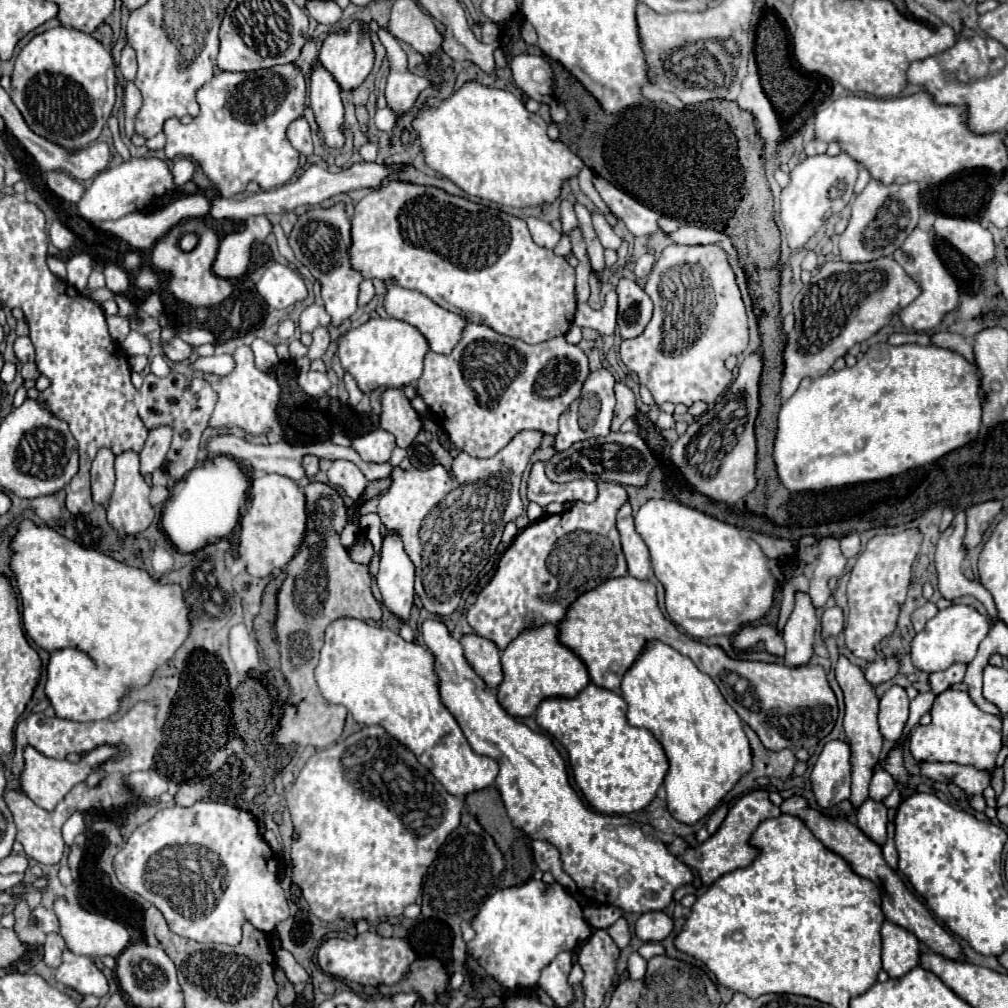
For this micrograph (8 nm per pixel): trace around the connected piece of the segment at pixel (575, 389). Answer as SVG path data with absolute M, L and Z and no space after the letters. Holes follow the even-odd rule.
M467 323L461 333L461 341L449 355L427 351L425 369L421 379L417 381L417 395L427 403L427 407L431 407L433 413L441 417L443 429L449 433L449 439L457 445L457 449L473 457L493 457L521 431L541 431L545 435L557 435L557 419L573 403L573 399L581 395L581 383L587 379L587 375L587 355L577 345L567 343L563 337L527 345L519 339L499 335L491 327ZM465 375L487 375L487 393L485 385L481 385L479 401L473 391L475 385L471 385Z

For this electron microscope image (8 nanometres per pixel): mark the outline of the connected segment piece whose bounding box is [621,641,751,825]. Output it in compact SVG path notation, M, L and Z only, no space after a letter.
M661 641L645 643L645 649L621 679L621 695L629 707L627 721L633 727L649 729L665 749L665 755L669 759L669 771L663 785L667 791L667 809L677 821L693 825L705 815L709 815L709 811L719 805L719 801L727 795L727 791L733 789L741 775L751 769L751 749L739 715L725 701L711 677L701 673L689 657L677 653L669 645Z

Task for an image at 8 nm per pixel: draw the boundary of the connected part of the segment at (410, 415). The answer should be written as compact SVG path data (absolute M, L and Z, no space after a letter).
M387 389L383 393L381 427L397 437L397 447L409 447L421 431L419 415L409 405L409 399L399 389Z

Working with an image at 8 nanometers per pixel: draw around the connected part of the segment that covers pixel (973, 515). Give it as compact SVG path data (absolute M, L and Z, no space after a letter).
M985 501L985 503L973 505L965 511L965 515L967 515L967 533L963 539L965 551L969 551L981 543L983 533L989 529L991 521L995 519L995 515L999 511L1001 511L1001 501Z

